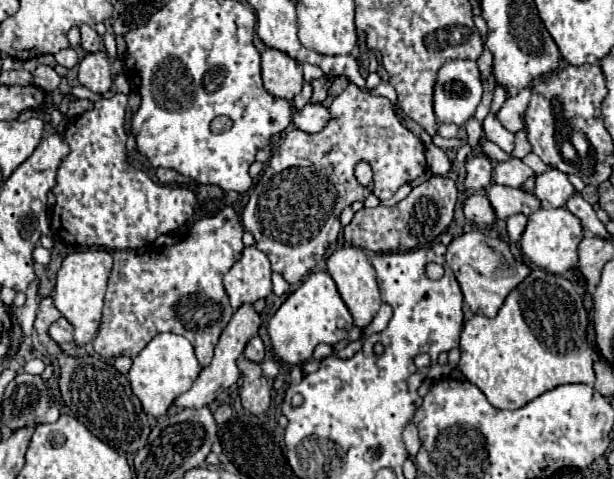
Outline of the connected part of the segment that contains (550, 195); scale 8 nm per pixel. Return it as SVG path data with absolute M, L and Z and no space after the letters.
M552 169L544 175L536 175L536 191L534 195L550 207L564 207L566 201L576 193L576 189L572 187L572 183L568 181L568 177L558 171Z

